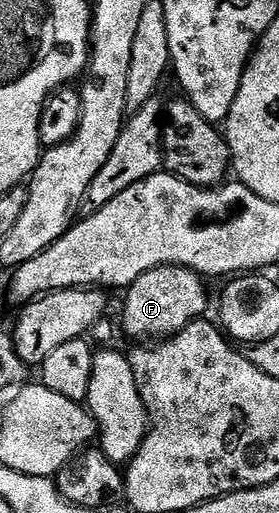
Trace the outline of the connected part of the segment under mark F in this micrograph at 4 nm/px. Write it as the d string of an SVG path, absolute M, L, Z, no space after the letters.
M162 265L150 269L125 290L124 297L127 298L123 301L122 332L124 329L129 336L136 337L139 343L174 337L206 314L203 312L207 309L207 289L203 284L205 281L200 274L179 265Z

